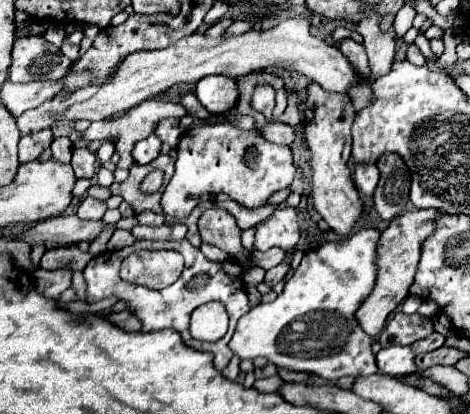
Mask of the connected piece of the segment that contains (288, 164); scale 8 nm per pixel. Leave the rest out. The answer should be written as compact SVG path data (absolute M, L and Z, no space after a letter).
M207 123L183 133L175 175L163 191L161 207L167 215L185 219L199 203L201 193L225 193L241 207L257 209L267 205L273 193L287 189L293 179L293 153L287 145L269 143L259 131L241 131L229 123Z

